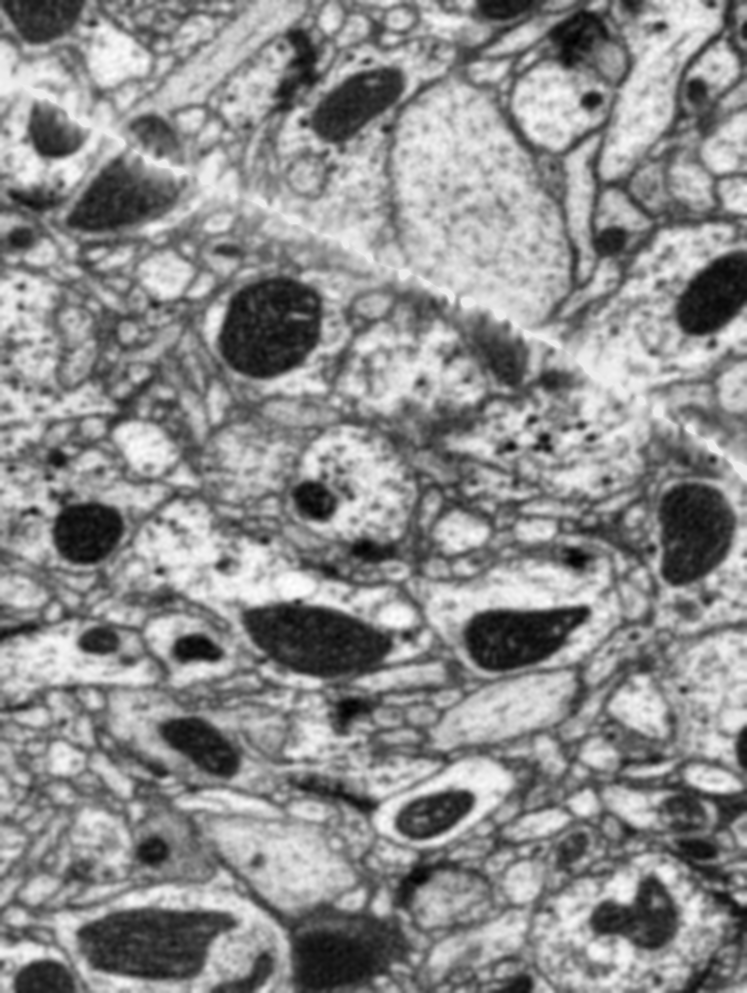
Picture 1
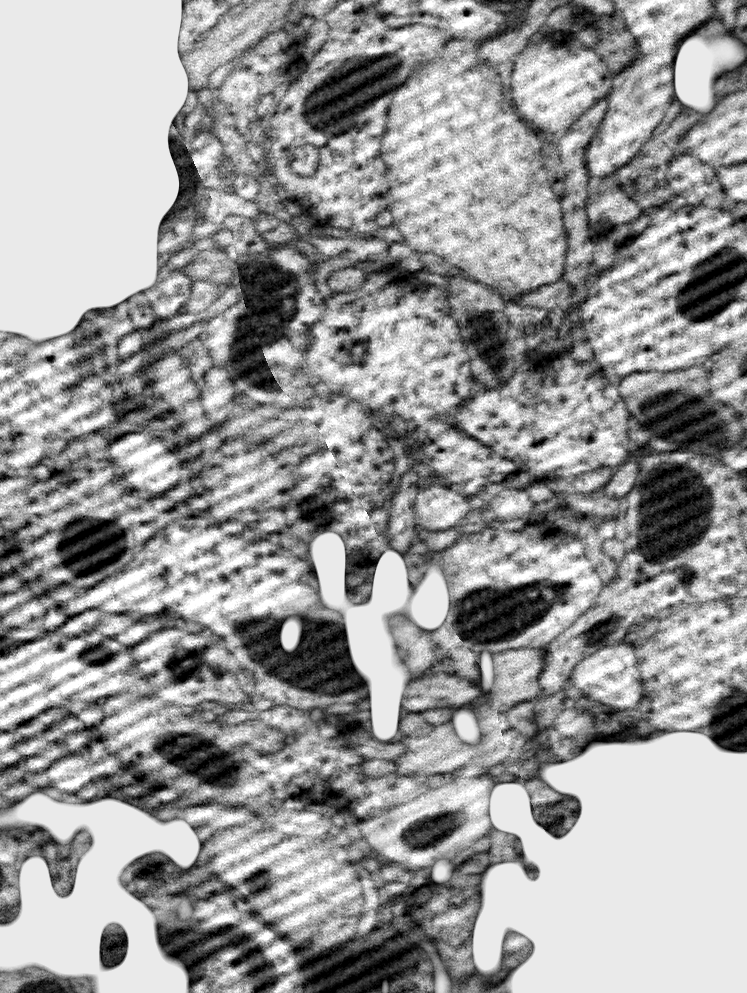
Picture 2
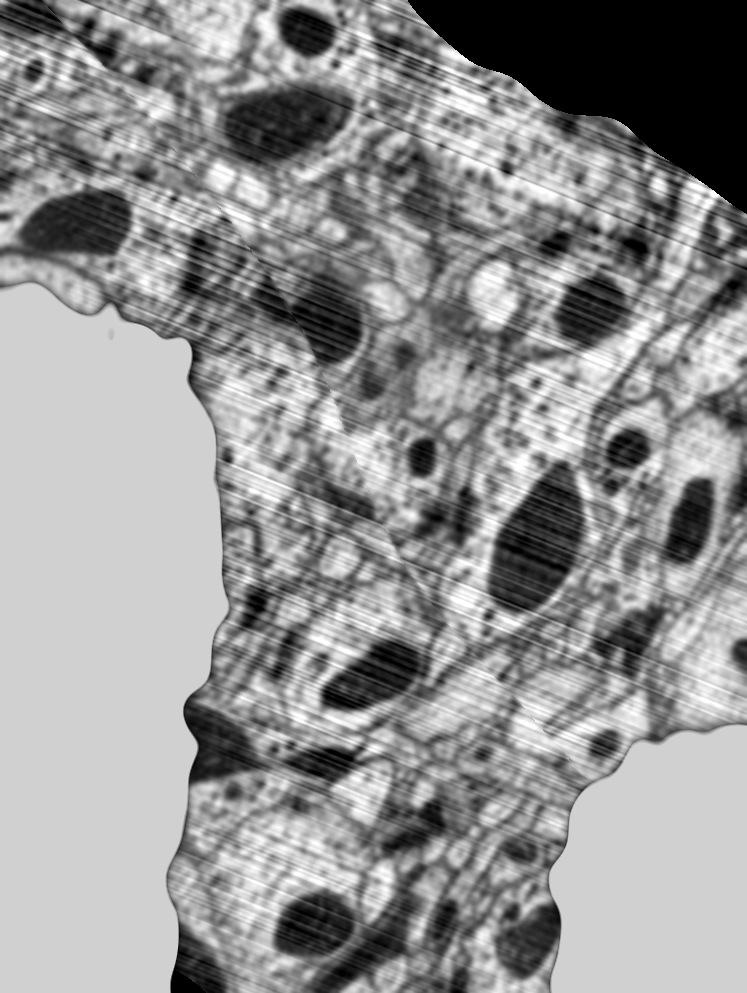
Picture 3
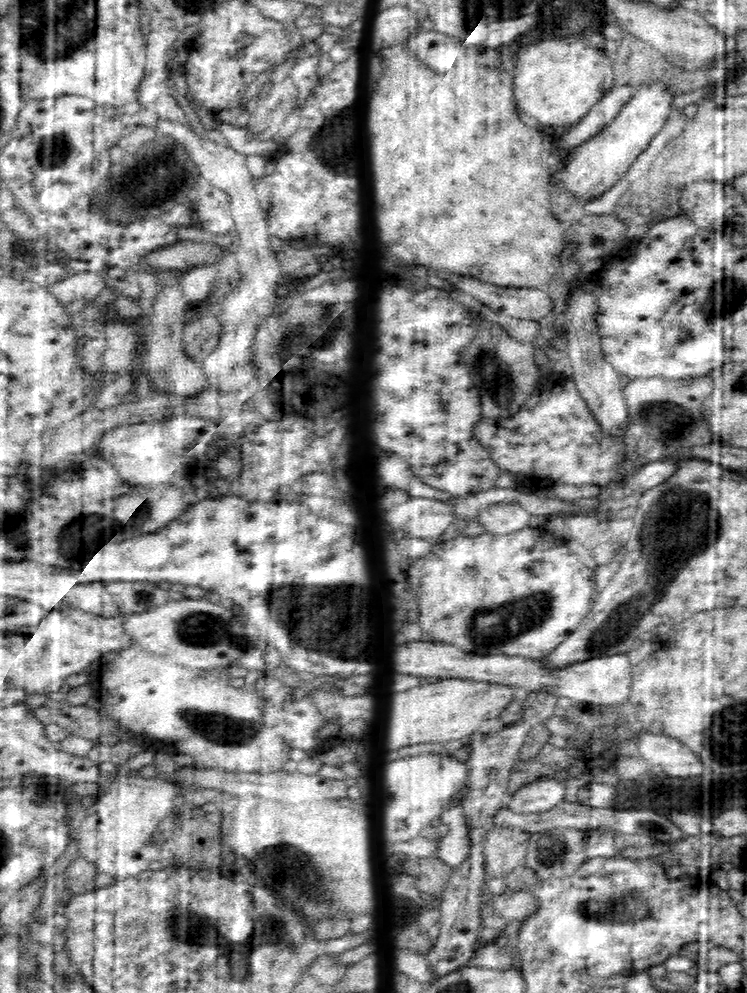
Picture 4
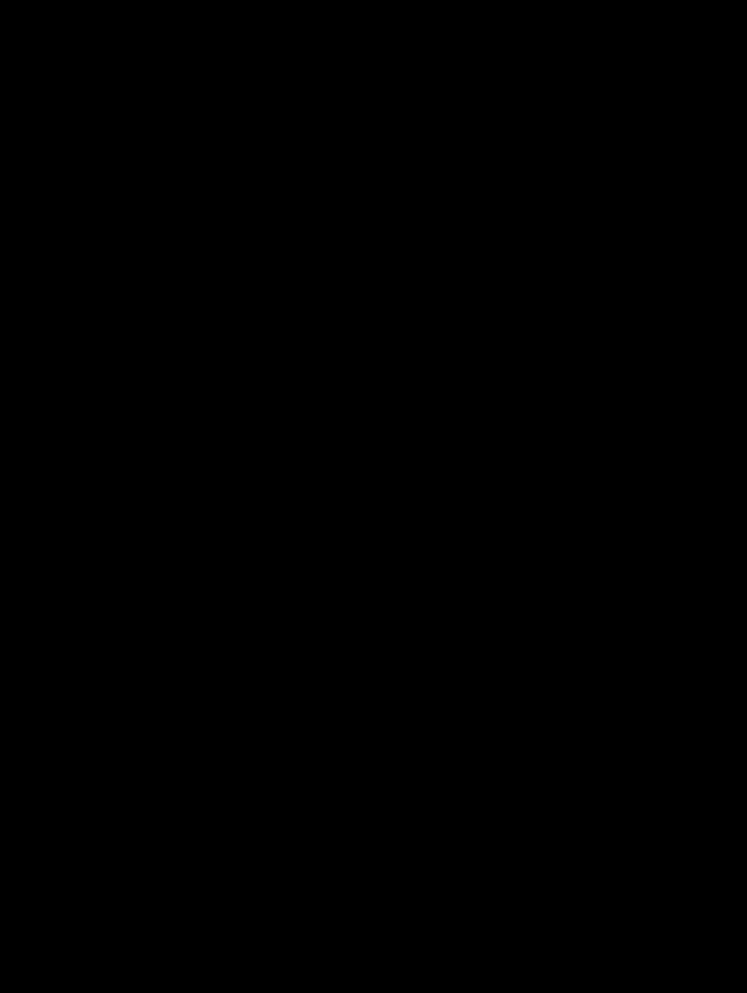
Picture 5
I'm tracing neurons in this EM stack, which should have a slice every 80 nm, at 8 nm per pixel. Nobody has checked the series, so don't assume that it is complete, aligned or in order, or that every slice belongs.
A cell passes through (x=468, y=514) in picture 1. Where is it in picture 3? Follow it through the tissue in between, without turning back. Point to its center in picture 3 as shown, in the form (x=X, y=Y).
(x=341, y=558)

